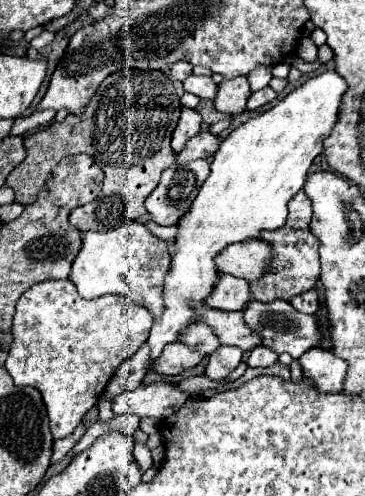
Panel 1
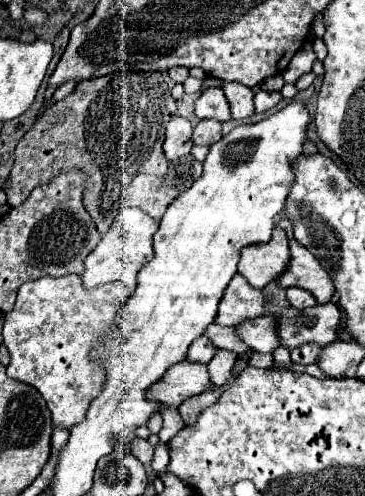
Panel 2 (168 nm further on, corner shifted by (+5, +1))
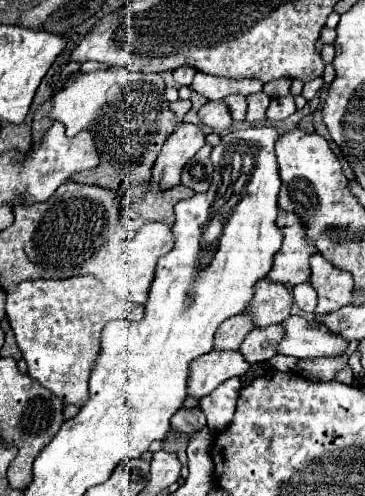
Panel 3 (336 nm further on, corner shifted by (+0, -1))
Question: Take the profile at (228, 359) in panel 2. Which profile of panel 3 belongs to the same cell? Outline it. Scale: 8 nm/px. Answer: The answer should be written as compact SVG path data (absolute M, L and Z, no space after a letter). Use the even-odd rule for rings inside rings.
M232 377L226 379L224 383L220 383L210 395L200 399L200 409L206 415L208 421L208 429L212 433L222 431L234 417L234 409L236 409L236 399L240 393L240 377Z

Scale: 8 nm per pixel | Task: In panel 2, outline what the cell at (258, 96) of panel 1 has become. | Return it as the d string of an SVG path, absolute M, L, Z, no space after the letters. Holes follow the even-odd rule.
M259 91L255 95L255 111L263 113L269 111L271 107L275 107L281 101L281 93L267 93L267 91Z

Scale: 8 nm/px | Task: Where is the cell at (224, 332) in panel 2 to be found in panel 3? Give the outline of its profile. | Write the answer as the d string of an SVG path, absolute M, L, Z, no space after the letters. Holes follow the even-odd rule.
M270 325L264 329L252 329L244 343L240 345L240 353L244 353L244 359L248 363L264 363L270 357L276 355L276 345L282 337L282 329L278 325Z

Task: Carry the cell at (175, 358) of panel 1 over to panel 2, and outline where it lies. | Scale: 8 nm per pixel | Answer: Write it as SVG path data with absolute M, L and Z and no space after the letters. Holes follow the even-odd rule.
M203 335L203 337L199 337L199 339L195 339L191 343L187 361L203 361L203 363L209 363L213 359L215 351L217 351L217 347Z

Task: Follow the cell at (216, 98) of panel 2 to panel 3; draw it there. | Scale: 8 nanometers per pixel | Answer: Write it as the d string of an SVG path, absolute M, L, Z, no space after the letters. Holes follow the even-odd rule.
M228 95L226 99L222 99L222 103L228 105L234 121L244 121L246 117L246 97L244 95Z

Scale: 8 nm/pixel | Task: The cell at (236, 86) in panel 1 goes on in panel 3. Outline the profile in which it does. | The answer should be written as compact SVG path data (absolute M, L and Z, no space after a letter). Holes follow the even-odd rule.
M254 93L254 95L248 95L246 101L248 101L246 121L256 123L256 121L266 119L266 107L268 107L268 103L270 103L270 97L268 97L268 95L264 95L264 93Z

